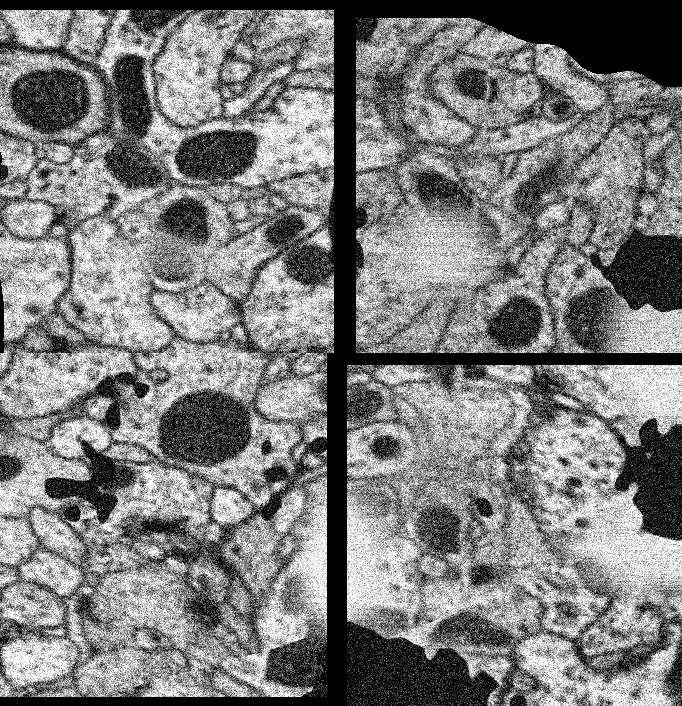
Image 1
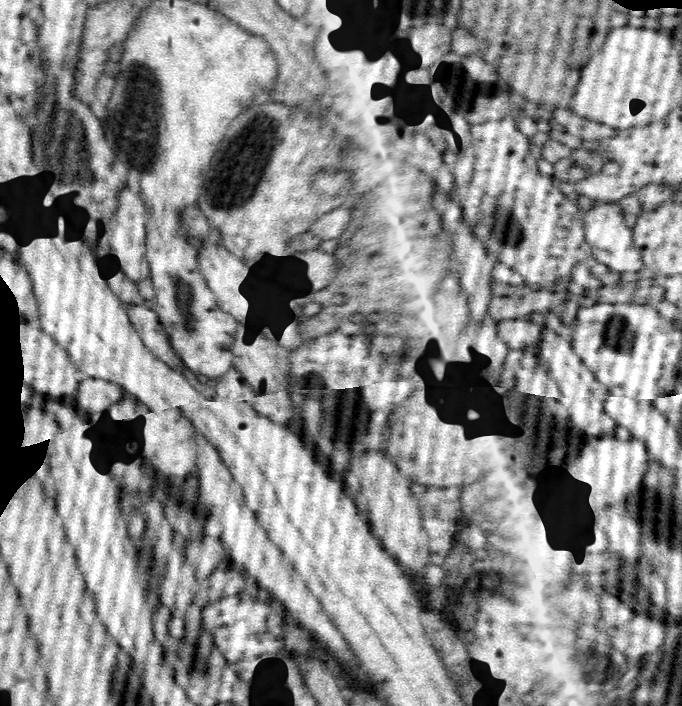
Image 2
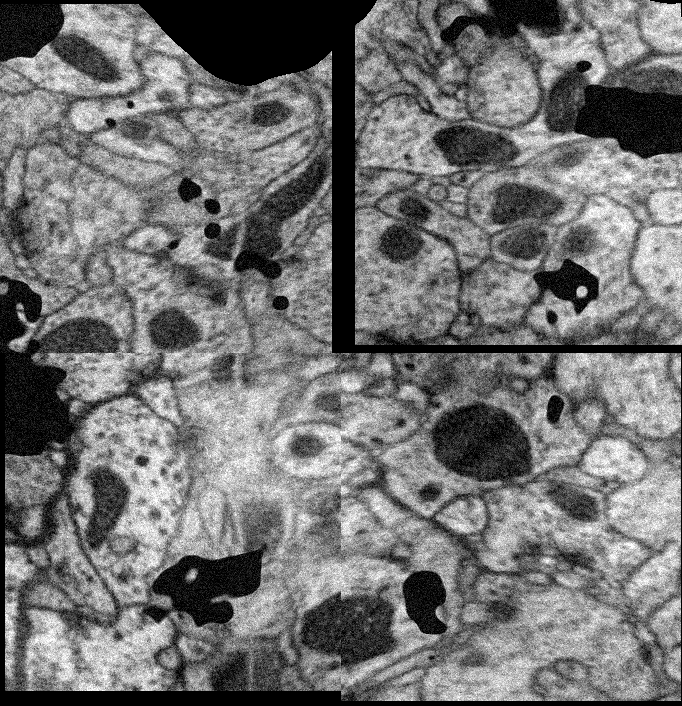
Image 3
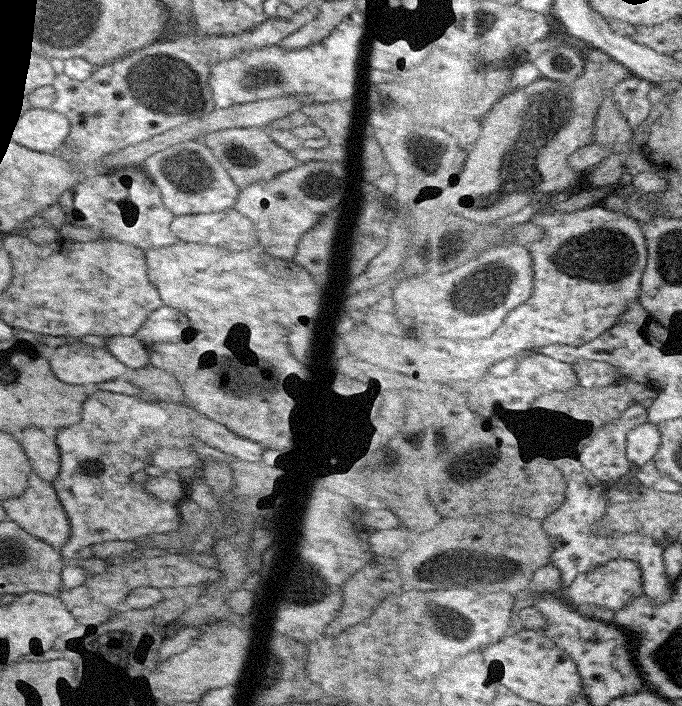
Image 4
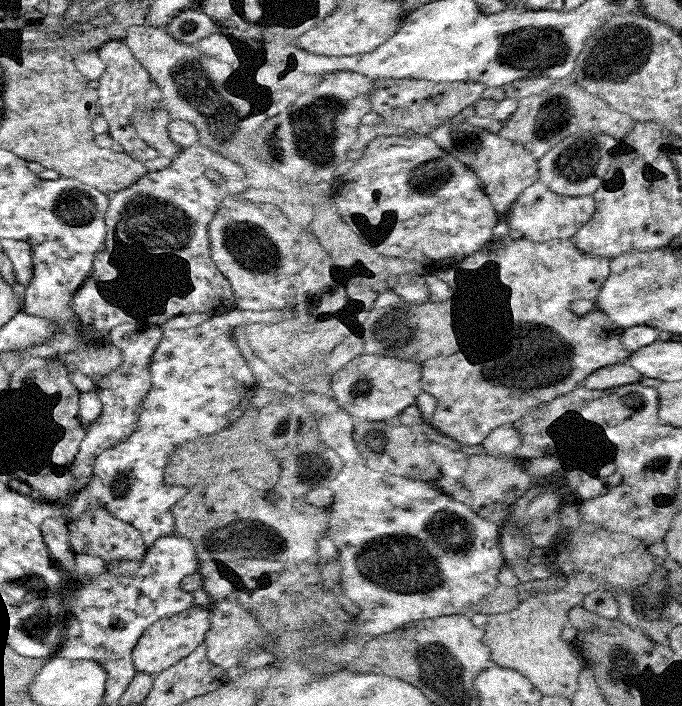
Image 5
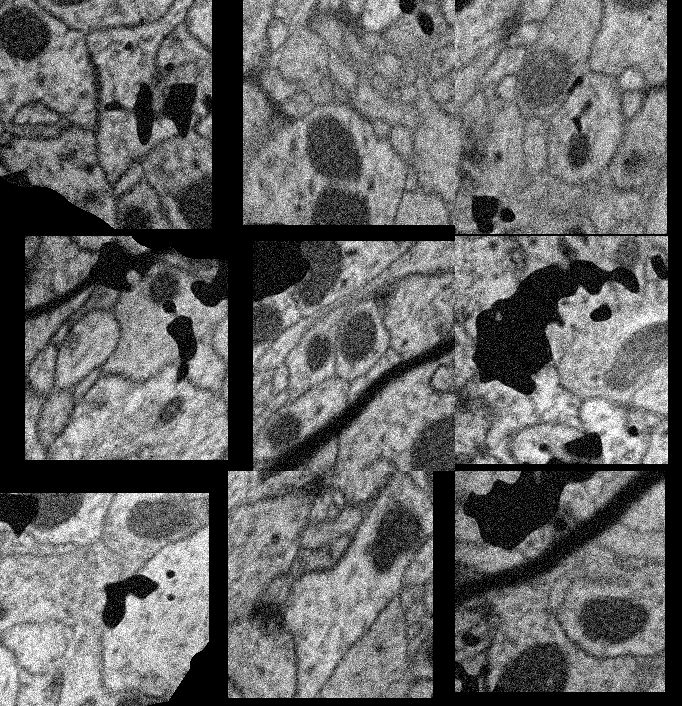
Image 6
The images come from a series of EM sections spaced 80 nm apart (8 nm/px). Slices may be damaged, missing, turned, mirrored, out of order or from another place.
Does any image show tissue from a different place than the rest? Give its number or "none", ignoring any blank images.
2

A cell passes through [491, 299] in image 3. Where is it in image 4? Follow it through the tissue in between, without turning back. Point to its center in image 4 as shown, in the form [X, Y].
[225, 228]

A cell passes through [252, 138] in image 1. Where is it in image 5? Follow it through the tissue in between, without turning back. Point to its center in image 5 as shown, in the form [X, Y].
[446, 41]

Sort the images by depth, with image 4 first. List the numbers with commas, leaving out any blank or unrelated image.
4, 6, 5, 1, 3

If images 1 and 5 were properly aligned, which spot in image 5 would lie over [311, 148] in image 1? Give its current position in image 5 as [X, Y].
[441, 60]

